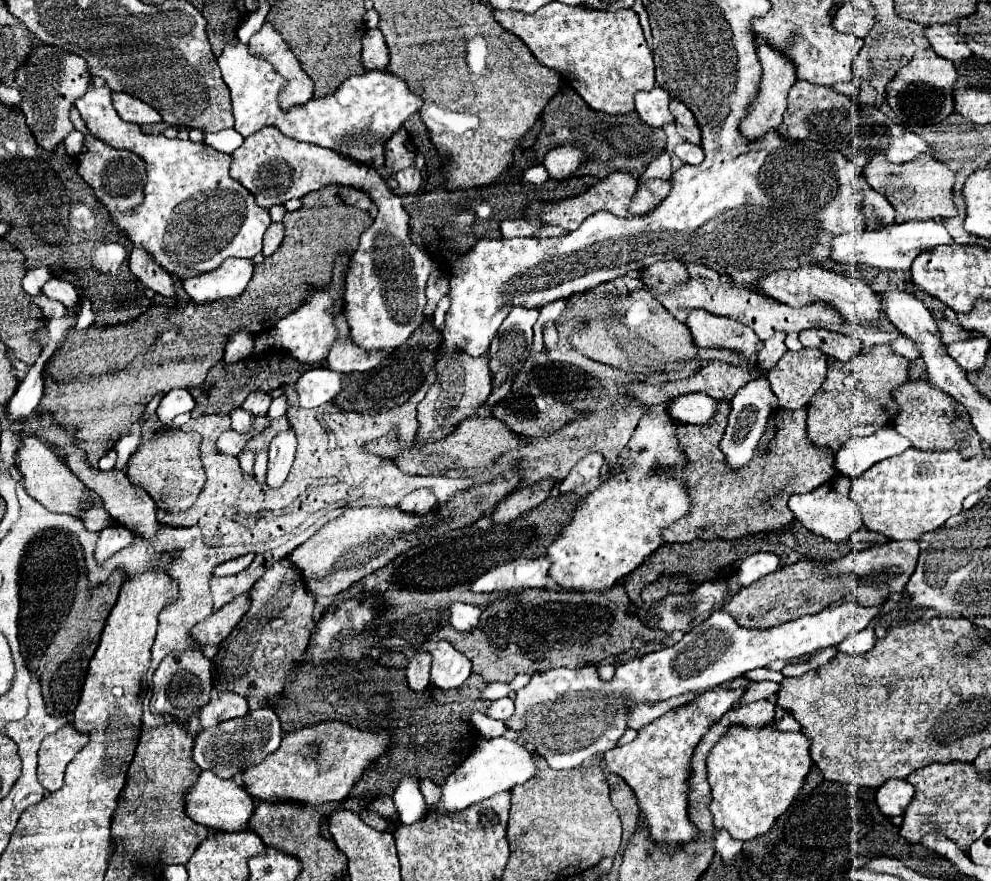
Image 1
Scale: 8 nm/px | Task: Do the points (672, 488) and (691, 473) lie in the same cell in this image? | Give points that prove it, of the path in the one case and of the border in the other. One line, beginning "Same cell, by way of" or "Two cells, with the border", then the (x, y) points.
Two cells, with the border (691, 499), (686, 492), (685, 484), (680, 479), (673, 479), (670, 476), (670, 472), (673, 469), (684, 467), (686, 463), (685, 455)

